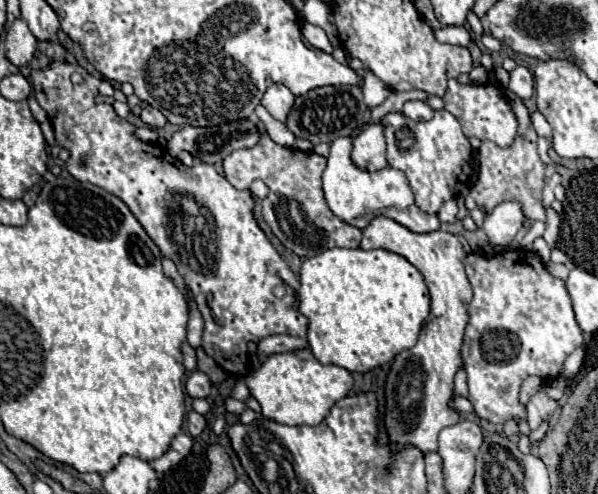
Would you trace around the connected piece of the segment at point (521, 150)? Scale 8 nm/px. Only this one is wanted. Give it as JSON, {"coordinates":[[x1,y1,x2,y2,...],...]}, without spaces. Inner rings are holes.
{"coordinates":[[508,93,508,99,514,107,514,113,518,117,518,135,514,139,514,143,506,149,500,149,498,145,490,143,490,141,482,141,480,145,480,175,476,185,470,191,470,197,474,199,474,203,478,207,484,209,484,213,490,213,496,205,504,203,504,201,518,201,522,205,522,213,528,221,544,221,546,213,544,213,544,205,542,205,542,189,544,189,544,163,538,157,536,151,536,131,532,127,530,115,526,105,522,103,522,99,514,97,512,93]]}

